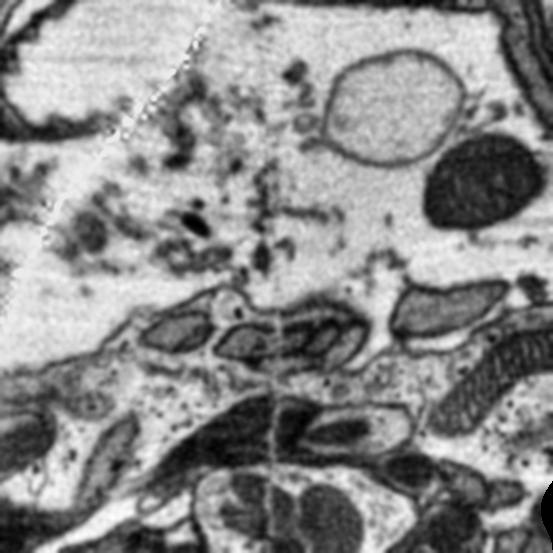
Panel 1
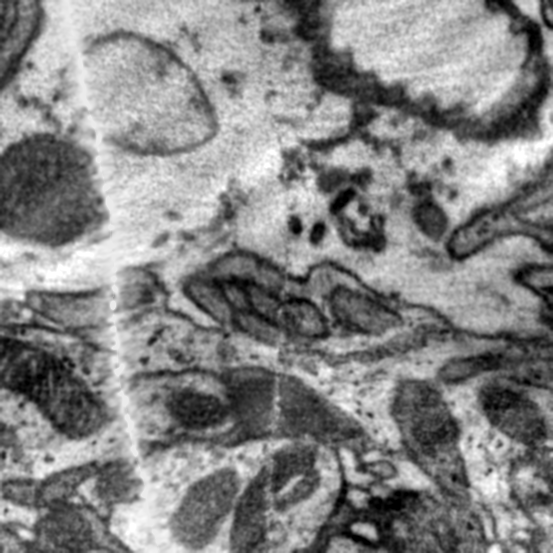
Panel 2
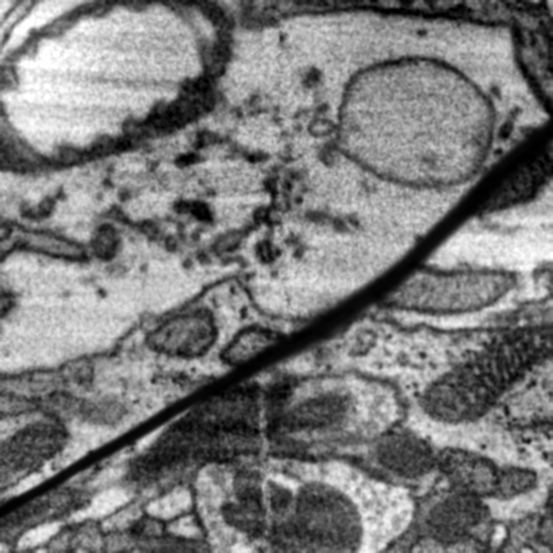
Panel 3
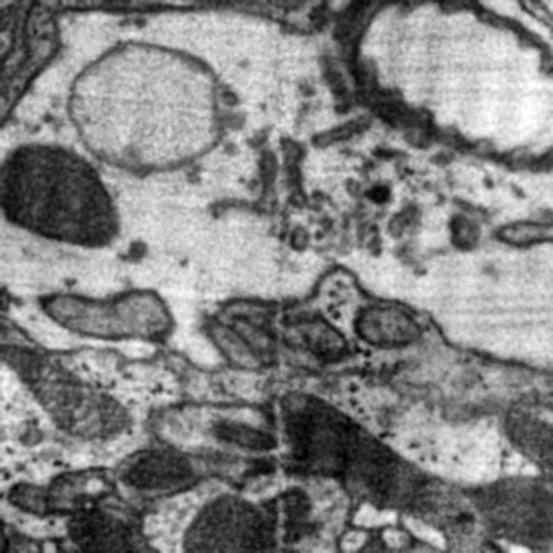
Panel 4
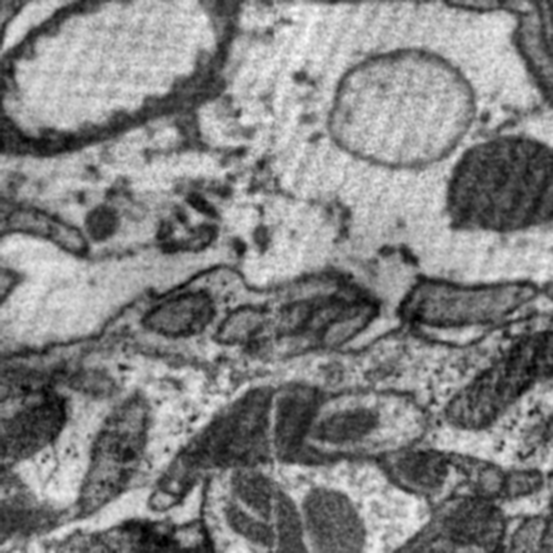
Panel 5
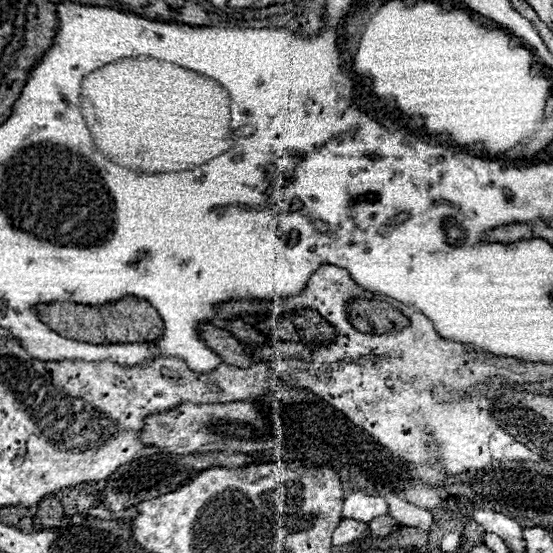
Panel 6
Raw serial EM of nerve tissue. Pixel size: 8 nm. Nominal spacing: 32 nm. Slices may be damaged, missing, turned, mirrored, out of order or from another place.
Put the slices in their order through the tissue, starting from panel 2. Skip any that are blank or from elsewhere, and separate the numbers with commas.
2, 5, 1, 3, 6, 4

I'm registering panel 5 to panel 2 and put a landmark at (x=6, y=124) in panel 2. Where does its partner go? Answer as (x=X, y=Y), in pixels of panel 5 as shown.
(x=551, y=127)

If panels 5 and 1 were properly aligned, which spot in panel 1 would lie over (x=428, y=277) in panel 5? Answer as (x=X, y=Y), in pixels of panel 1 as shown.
(x=414, y=281)

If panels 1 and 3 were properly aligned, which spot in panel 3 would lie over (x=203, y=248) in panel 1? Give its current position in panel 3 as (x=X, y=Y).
(x=211, y=236)

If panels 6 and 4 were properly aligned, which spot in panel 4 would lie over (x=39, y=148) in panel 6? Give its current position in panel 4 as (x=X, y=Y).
(x=32, y=148)

